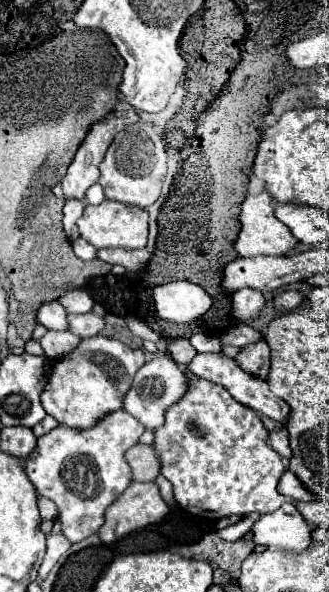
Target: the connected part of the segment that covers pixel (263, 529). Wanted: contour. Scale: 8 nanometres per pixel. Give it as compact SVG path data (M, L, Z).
M282 505L278 511L262 515L252 529L254 545L278 549L282 553L302 553L310 545L310 527L298 517L294 505Z

